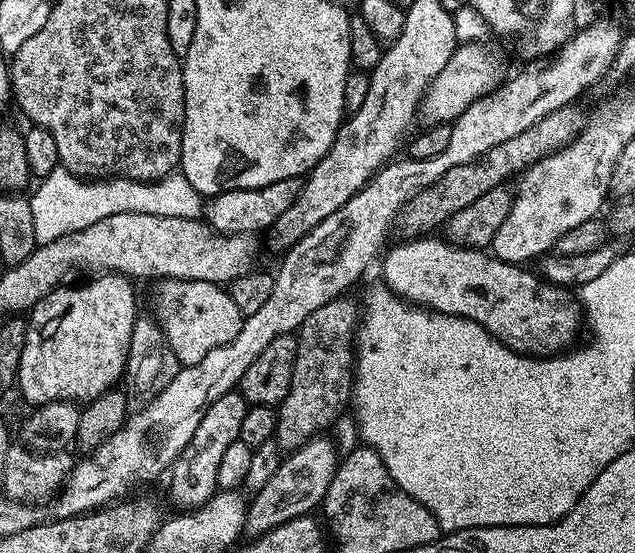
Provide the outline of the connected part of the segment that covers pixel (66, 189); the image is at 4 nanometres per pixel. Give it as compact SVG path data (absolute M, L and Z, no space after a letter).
M64 168L51 172L51 176L36 183L37 191L28 195L31 204L31 217L35 227L35 240L38 246L51 244L59 236L91 228L107 216L119 212L143 212L147 216L179 216L180 218L200 219L203 214L203 198L191 188L191 184L180 172L166 174L156 180L139 178L119 178L116 176L98 177L98 182L88 182L88 177Z

